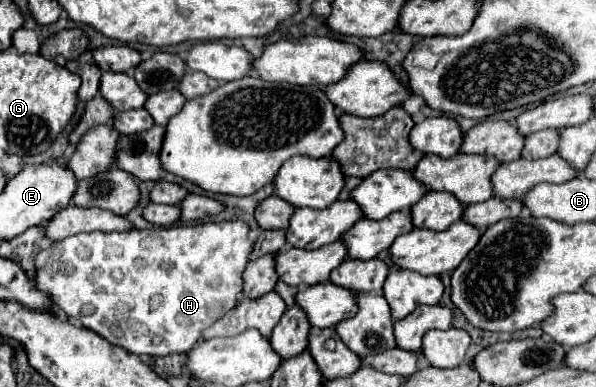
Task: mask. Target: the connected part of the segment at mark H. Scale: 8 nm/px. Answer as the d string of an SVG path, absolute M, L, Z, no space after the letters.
M242 220L234 222L206 222L206 224L194 224L194 226L168 226L168 228L148 228L148 230L126 230L126 232L90 232L90 234L76 234L66 240L54 242L50 248L36 254L36 288L40 292L46 292L52 300L52 304L62 310L72 322L78 326L86 326L94 332L98 332L102 338L106 338L110 344L120 346L136 356L168 356L168 354L184 354L194 348L194 344L202 338L202 332L212 326L216 320L220 320L224 314L228 314L236 304L238 296L242 292L242 272L248 264L250 248L254 242L248 238L248 224Z

